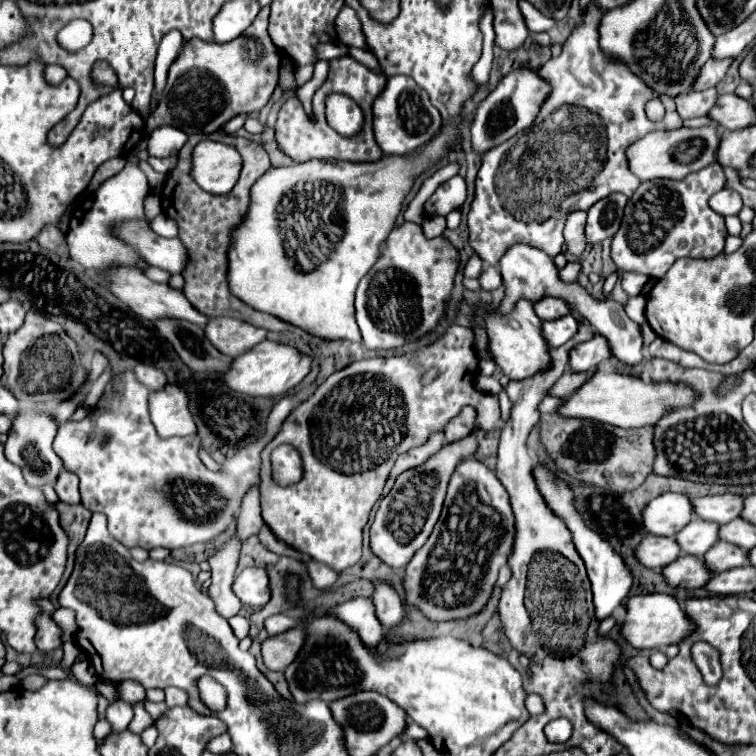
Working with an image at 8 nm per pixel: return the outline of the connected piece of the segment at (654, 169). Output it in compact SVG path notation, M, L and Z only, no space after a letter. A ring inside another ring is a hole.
M680 127L680 129L672 129L672 131L652 131L648 135L644 135L642 139L634 141L632 145L628 145L626 149L626 159L628 159L628 169L640 179L640 181L652 181L652 179L684 179L688 173L698 171L710 163L714 163L716 157L716 143L718 143L718 133L716 127L698 127L698 129L688 129L688 127ZM690 139L700 139L704 143L704 149L700 151L700 155L682 165L678 161L672 159L672 149L678 147L684 141Z

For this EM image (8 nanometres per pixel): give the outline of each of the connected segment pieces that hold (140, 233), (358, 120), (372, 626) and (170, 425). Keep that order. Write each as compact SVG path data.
M124 221L116 225L114 235L130 245L148 265L168 273L182 273L186 267L186 251L180 239L164 239L156 235L146 221Z
M330 93L326 97L326 121L336 133L352 137L360 133L364 125L364 115L362 109L348 95Z
M352 599L342 605L324 611L326 615L334 615L350 629L354 629L360 641L370 649L376 651L378 643L382 641L382 625L374 615L374 605L370 599Z
M170 383L162 391L150 393L148 407L152 423L162 439L196 433L196 425L192 423L192 413L188 409L188 395L178 385Z

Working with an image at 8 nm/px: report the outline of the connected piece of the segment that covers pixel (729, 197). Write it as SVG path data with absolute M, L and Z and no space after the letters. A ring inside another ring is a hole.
M732 189L718 191L716 195L710 197L710 209L722 217L738 215L738 211L742 209L742 197L738 191L732 191Z

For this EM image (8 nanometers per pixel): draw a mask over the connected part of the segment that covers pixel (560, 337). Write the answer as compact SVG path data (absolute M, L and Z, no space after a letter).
M564 315L560 319L542 323L542 335L544 335L544 341L548 343L548 347L564 345L568 339L574 337L576 331L578 331L578 321L572 315Z

